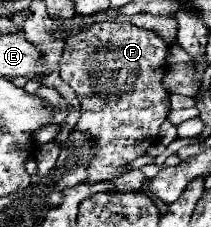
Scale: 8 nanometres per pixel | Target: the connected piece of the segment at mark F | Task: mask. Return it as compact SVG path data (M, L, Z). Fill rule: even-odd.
M116 21L96 23L88 31L66 39L66 47L60 59L60 77L78 93L82 101L82 117L76 125L76 131L92 135L98 143L96 157L88 167L88 183L98 183L108 179L110 175L123 173L122 168L126 168L127 164L138 155L144 155L146 149L152 147L152 143L158 139L160 125L166 121L170 111L170 99L168 99L170 95L162 87L166 53L168 45L162 37L158 37L154 31L138 29L132 23L116 23Z

